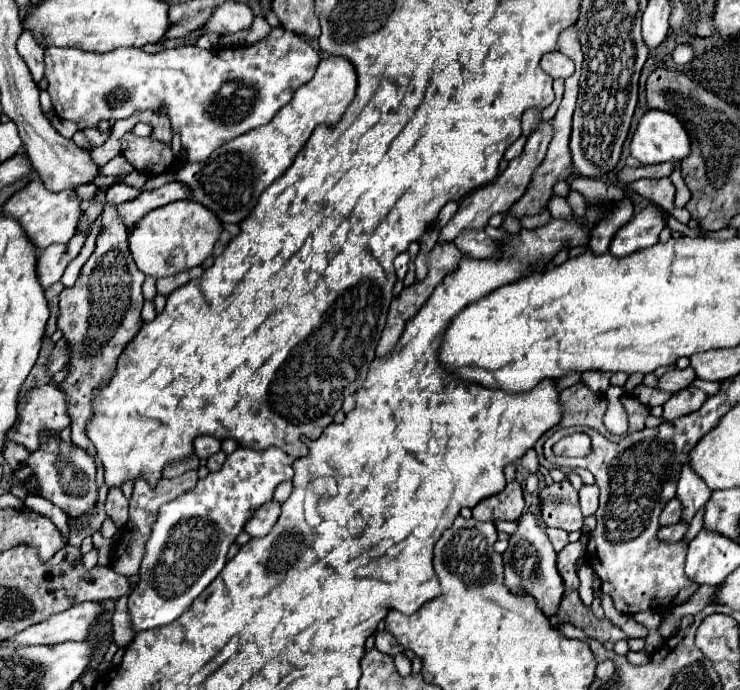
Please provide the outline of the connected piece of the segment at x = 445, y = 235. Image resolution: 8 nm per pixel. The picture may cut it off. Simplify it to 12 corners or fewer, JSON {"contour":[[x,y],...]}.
{"contour":[[541,123],[521,157],[475,189],[441,229],[439,243],[485,229],[525,193],[551,141]]}

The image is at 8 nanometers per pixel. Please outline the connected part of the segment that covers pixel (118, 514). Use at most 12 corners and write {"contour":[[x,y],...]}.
{"contour":[[109,489],[105,513],[117,527],[127,523],[127,503],[121,489]]}

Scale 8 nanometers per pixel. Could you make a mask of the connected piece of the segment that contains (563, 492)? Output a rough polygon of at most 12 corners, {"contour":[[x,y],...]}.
{"contour":[[569,479],[539,491],[547,527],[579,531],[583,513]]}

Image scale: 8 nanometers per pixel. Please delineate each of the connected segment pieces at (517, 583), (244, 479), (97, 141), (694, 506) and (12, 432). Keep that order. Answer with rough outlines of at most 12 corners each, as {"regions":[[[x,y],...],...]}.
{"regions":[[[531,513],[503,553],[505,585],[547,617],[565,593],[557,553]],[[239,447],[161,505],[129,595],[135,631],[169,625],[293,477]],[[87,127],[83,131],[87,139],[99,147],[103,145],[109,133],[101,133],[97,127],[91,129]],[[683,465],[677,495],[681,521],[691,523],[711,491]],[[57,385],[31,387],[7,439],[35,451],[69,427]]]}

